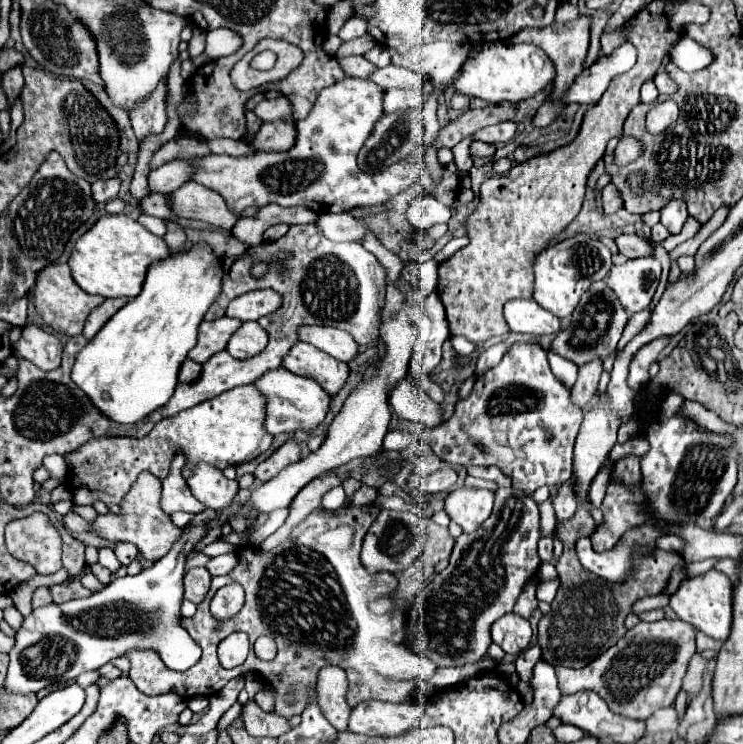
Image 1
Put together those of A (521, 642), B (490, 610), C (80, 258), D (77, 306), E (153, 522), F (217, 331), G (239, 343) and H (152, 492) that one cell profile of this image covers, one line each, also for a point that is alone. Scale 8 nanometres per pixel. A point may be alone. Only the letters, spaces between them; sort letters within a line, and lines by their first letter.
A
B
C
D
E H
F
G

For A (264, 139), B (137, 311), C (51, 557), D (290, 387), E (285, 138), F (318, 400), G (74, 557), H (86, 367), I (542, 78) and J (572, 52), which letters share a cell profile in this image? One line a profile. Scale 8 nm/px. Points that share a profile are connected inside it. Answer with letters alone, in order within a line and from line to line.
A E
B H
C
D F
G
I
J

